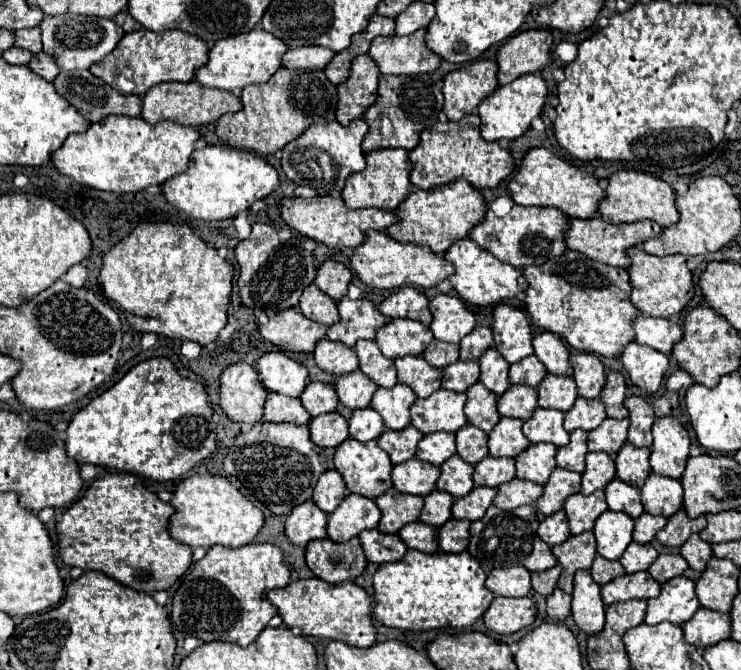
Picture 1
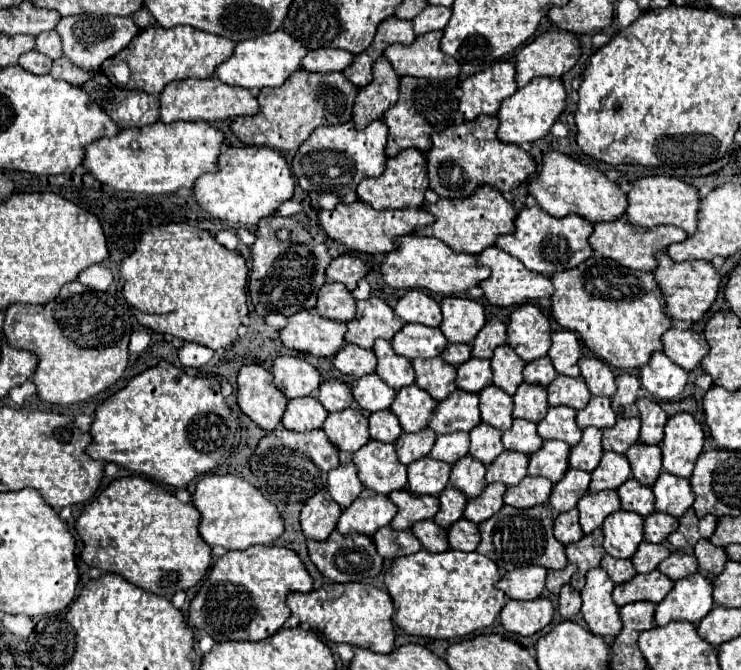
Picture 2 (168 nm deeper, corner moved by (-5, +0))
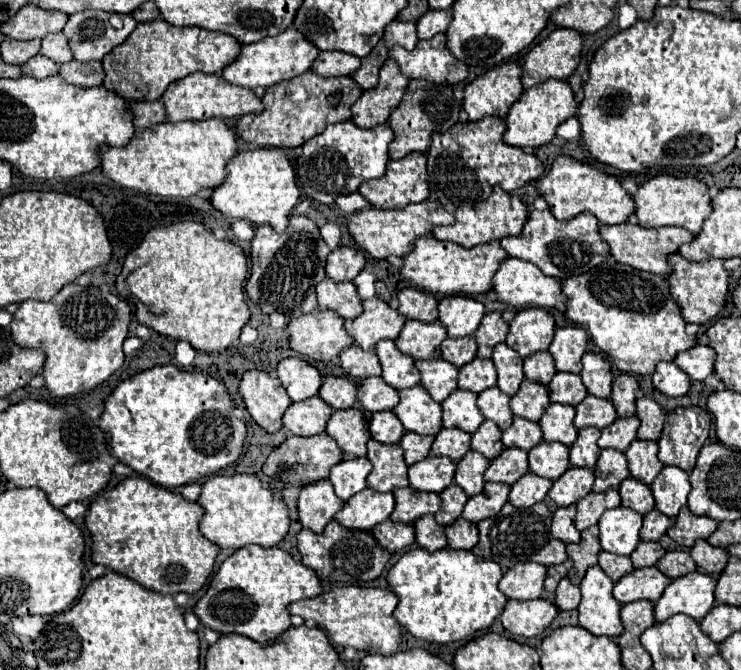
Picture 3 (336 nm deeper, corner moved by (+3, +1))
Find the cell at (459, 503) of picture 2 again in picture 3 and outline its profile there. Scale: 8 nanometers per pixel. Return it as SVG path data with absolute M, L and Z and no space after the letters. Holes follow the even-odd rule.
M450 484L446 490L440 492L440 498L442 498L442 506L440 510L434 514L436 522L442 524L442 526L448 526L452 524L456 518L460 518L462 514L462 508L468 500L468 496L464 494L464 490L456 484Z

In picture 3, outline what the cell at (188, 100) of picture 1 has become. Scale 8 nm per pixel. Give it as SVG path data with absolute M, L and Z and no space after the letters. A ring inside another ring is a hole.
M194 72L182 80L172 82L164 96L162 96L164 108L166 108L166 120L168 122L180 122L180 120L206 120L206 118L236 118L244 114L260 114L264 110L262 100L248 88L232 86L220 78L220 74L202 74Z

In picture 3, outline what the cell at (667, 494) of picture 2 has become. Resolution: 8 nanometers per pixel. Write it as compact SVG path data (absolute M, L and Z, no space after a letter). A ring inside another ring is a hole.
M664 466L662 472L650 486L656 500L656 510L666 516L676 516L682 506L686 506L690 494L688 474L676 466Z

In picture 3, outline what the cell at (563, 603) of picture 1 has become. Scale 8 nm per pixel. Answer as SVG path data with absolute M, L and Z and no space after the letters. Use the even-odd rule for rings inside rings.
M562 578L556 590L556 606L560 610L574 610L580 604L580 588L572 586L568 578Z

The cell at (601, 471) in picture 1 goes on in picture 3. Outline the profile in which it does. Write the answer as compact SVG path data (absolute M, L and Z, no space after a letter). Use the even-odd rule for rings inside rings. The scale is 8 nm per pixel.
M602 450L594 468L594 492L604 492L608 488L618 488L624 478L630 476L626 456L618 450Z

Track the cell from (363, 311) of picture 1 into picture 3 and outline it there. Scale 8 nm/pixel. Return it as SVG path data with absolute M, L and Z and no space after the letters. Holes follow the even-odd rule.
M372 298L362 302L364 312L352 320L346 320L346 332L354 338L354 344L362 350L374 350L376 342L382 338L396 338L406 322L396 310L392 310L384 300Z

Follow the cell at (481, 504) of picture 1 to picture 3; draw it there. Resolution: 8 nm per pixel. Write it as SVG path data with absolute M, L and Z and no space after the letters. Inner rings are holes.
M486 482L484 490L472 498L468 498L462 518L470 520L470 522L480 522L484 518L490 518L494 514L500 512L500 508L506 504L508 500L508 492L510 486L502 484L502 482Z

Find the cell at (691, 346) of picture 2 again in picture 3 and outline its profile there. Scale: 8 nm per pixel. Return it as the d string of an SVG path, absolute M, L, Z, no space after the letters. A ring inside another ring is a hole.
M694 344L692 348L680 352L674 364L680 366L692 380L704 380L714 372L714 350L704 344Z

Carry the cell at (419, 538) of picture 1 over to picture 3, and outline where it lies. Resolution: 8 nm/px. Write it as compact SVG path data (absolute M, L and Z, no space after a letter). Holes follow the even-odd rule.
M422 516L420 520L414 522L414 530L416 530L416 542L420 548L428 550L428 552L436 552L446 548L446 534L444 534L444 526L436 524L434 516Z

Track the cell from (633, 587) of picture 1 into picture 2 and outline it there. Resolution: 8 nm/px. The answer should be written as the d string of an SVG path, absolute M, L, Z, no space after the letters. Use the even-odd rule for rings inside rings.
M656 569L656 571L648 573L648 575L636 575L628 583L616 585L612 597L614 597L618 607L634 603L634 601L660 603L668 595L672 585L674 583Z

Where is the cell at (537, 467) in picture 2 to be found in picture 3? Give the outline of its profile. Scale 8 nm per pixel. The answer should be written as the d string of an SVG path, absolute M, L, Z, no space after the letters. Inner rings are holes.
M540 442L528 452L528 470L532 474L556 480L568 468L568 446L560 442Z

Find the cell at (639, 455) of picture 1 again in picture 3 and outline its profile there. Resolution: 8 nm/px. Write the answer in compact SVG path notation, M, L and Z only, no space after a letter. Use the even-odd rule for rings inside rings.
M634 440L630 448L624 452L630 468L630 476L642 480L644 484L652 484L664 464L656 458L658 444L652 440Z

